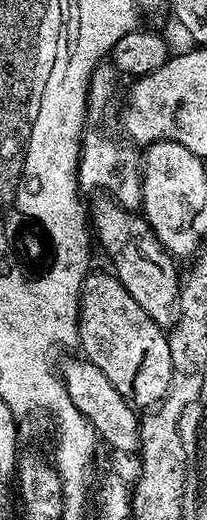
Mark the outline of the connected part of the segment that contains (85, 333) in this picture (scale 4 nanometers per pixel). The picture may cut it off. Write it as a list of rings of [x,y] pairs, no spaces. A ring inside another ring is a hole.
[[[112,272],[86,273],[85,282],[81,284],[81,306],[77,309],[77,335],[79,349],[85,352],[82,353],[84,360],[99,367],[99,371],[111,379],[111,387],[115,387],[119,395],[137,407],[153,407],[164,402],[173,378],[166,330],[154,323],[151,315],[131,299]]]

